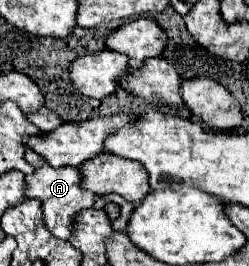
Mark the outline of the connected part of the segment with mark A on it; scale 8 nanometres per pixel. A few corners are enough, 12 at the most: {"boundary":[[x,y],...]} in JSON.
{"boundary":[[26,150],[36,170],[26,196],[42,202],[46,228],[70,238],[74,216],[94,204],[78,168],[52,168]]}

